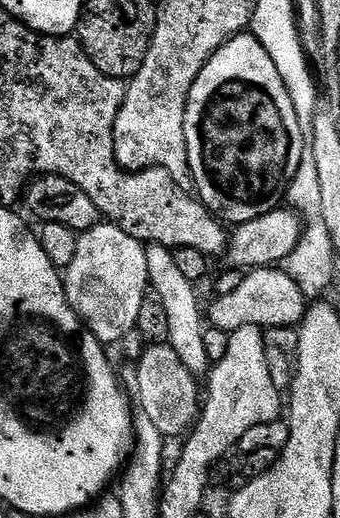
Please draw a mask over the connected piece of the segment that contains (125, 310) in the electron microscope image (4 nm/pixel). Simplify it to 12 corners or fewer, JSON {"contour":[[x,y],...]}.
{"contour":[[119,225],[79,234],[63,274],[91,336],[135,330],[149,286],[145,242]]}

